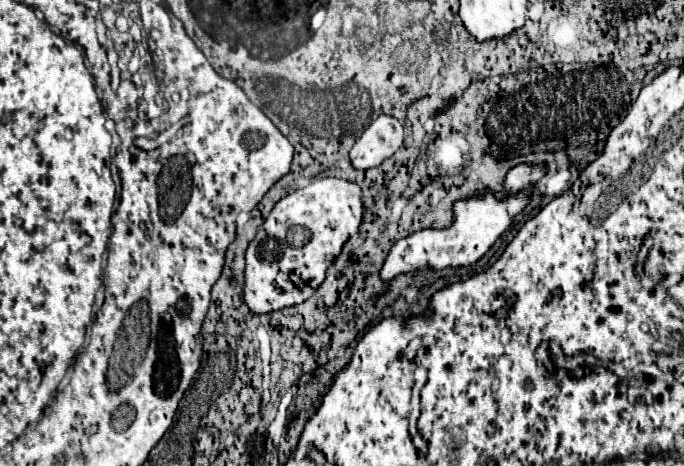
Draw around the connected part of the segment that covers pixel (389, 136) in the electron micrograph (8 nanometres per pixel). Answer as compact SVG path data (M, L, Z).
M390 115L374 119L356 145L350 149L350 163L354 169L366 171L378 167L382 161L392 157L402 145L402 125Z

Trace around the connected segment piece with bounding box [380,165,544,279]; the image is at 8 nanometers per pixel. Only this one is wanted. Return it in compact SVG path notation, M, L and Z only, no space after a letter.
M518 165L508 171L506 175L506 185L504 189L510 193L510 197L498 201L492 195L480 195L472 199L464 199L456 203L454 207L454 223L448 229L432 229L432 231L418 231L412 233L410 237L404 237L394 243L390 249L384 267L380 271L382 279L392 279L400 273L412 273L420 267L434 267L434 269L444 269L444 267L468 267L476 263L492 245L494 241L510 227L514 215L518 215L526 203L528 203L528 187L534 185L540 177L544 175L542 167L528 167L528 165Z

